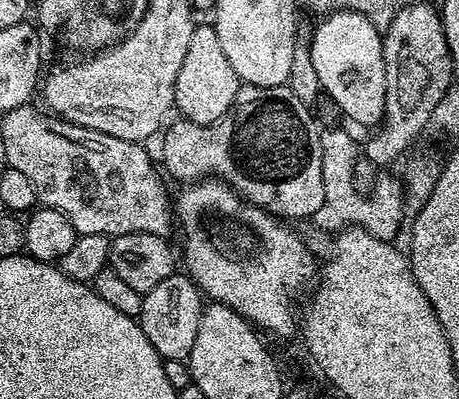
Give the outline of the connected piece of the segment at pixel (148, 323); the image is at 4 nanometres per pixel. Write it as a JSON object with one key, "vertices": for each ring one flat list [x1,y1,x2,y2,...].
{"vertices":[[175,272,167,280,155,284,151,292,141,299,141,317,139,319,147,340,159,352,161,357,188,359,195,345,195,335,199,333,199,316,203,309,203,295,197,289,196,282,188,273]]}

